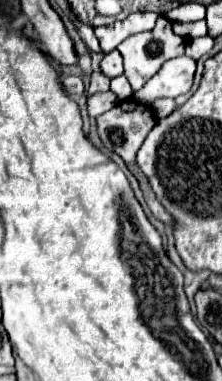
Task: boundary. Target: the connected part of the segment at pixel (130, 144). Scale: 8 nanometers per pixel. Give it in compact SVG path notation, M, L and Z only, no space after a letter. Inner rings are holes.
M126 99L126 101L120 101L116 107L112 107L112 109L110 109L110 111L106 111L106 113L102 113L100 117L96 117L98 137L102 139L102 145L104 145L108 151L118 153L118 155L124 159L124 163L126 163L126 167L130 169L130 173L138 179L140 189L142 189L142 193L144 193L144 199L146 199L146 203L148 203L148 207L150 207L152 215L154 215L156 219L160 219L162 223L172 225L170 215L168 215L168 213L166 213L166 209L160 205L160 201L154 197L154 191L150 189L150 185L148 185L148 181L146 181L144 173L140 171L140 167L136 165L136 159L134 159L134 157L136 157L136 151L138 151L138 149L140 149L140 145L144 143L146 135L148 135L148 133L150 133L150 129L154 127L154 123L156 123L156 117L154 117L152 109L150 109L148 105L138 103L136 99Z

